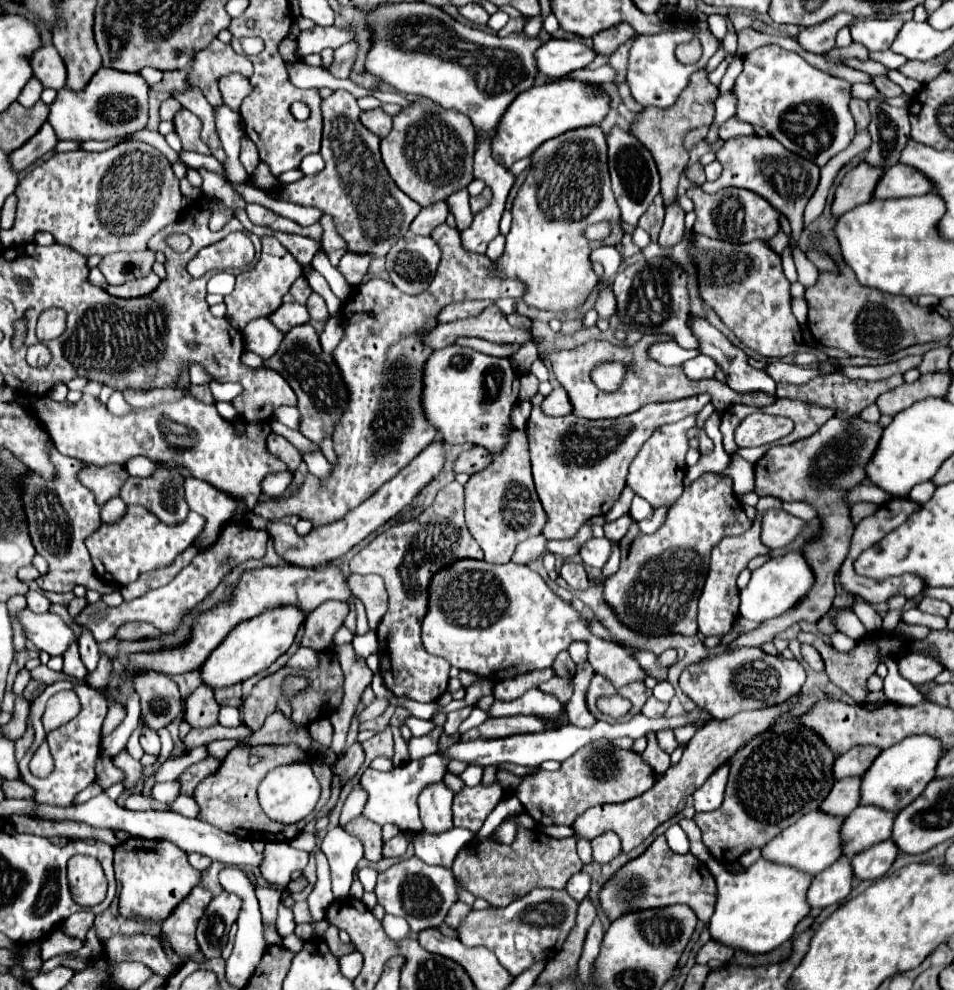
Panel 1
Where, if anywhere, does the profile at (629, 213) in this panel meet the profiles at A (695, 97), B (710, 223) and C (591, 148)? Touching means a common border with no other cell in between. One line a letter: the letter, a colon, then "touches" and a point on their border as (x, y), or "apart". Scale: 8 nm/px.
A: touches (651, 154)
B: apart
C: touches (610, 179)

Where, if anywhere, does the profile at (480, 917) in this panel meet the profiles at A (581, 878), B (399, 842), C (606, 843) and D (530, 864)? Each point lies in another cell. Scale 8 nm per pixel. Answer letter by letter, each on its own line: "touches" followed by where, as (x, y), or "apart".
A: touches (571, 896)
B: apart
C: apart
D: touches (525, 895)

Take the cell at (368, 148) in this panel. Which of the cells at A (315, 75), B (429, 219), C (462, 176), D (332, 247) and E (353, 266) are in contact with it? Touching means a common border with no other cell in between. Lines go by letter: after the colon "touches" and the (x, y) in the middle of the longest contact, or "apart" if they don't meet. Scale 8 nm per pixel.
A: touches (347, 92)
B: touches (413, 220)
C: touches (394, 180)
D: touches (337, 230)
E: touches (362, 252)

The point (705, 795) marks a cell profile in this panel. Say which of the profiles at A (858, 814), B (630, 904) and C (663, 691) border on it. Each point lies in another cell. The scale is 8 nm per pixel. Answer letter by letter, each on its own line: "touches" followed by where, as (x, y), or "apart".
A: apart
B: apart
C: apart

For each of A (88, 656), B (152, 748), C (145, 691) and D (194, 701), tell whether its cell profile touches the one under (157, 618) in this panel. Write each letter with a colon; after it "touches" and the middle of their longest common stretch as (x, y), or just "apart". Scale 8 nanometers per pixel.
A: touches (90, 631)
B: apart
C: apart
D: apart

